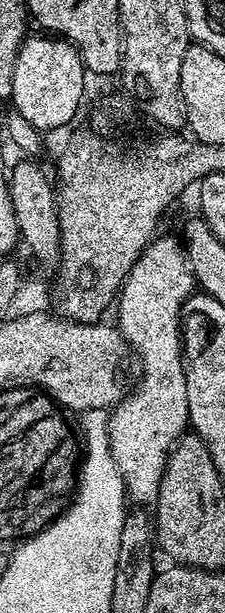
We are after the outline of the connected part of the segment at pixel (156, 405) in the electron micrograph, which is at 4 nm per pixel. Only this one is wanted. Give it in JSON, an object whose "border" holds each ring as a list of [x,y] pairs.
{"border":[[[154,238],[153,242],[142,251],[139,258],[135,261],[135,265],[129,270],[129,275],[125,278],[125,284],[121,286],[119,298],[115,303],[115,312],[117,311],[116,326],[122,335],[129,342],[130,348],[141,358],[141,363],[145,366],[145,376],[141,379],[137,391],[130,390],[125,398],[117,404],[116,407],[109,411],[109,448],[111,449],[111,457],[115,457],[115,465],[119,467],[119,473],[123,477],[123,485],[125,486],[125,494],[128,502],[133,505],[145,505],[141,503],[156,504],[157,494],[159,493],[159,485],[161,478],[165,472],[165,466],[169,460],[169,453],[177,446],[177,442],[186,434],[189,427],[189,406],[187,405],[187,377],[185,376],[185,365],[183,362],[183,344],[181,341],[181,310],[183,305],[189,299],[190,295],[195,291],[195,280],[193,278],[193,270],[189,264],[189,259],[185,256],[184,246],[180,242],[177,243],[173,239]]]}

